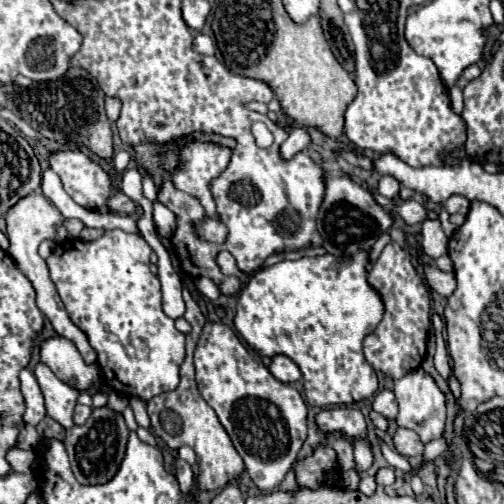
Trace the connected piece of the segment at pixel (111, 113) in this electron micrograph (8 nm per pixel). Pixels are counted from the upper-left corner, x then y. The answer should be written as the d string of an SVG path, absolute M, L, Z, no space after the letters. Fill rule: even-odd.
M106 96L106 112L108 112L108 118L112 122L118 120L118 114L120 114L120 100L116 96Z

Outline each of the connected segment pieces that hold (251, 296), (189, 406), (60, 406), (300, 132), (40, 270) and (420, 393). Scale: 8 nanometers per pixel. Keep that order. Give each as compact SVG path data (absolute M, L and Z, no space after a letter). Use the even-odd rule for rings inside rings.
M358 252L354 258L324 254L294 262L284 260L270 268L258 270L238 296L234 328L256 354L270 358L284 354L300 366L304 376L304 394L310 406L324 408L334 404L354 404L374 396L378 390L378 378L374 368L364 358L362 340L376 328L376 324L380 324L384 304L378 292L366 282L366 262L368 252Z
M182 274L182 296L184 296L184 302L186 302L184 318L190 322L192 330L186 334L186 360L180 366L180 384L178 384L178 388L174 392L164 392L160 396L154 396L148 402L146 408L148 408L150 420L152 420L152 430L154 430L154 434L158 438L162 438L174 450L178 450L180 446L190 446L196 452L196 458L198 458L198 476L196 476L196 480L198 480L200 490L220 490L230 480L238 478L244 472L244 462L242 462L240 454L236 452L236 448L234 448L230 436L226 434L224 426L220 424L216 412L200 396L200 392L196 388L196 382L194 382L192 352L196 348L202 326L206 324L206 318L200 312L194 298L190 296L184 278L186 278L186 274Z
M36 364L34 366L34 376L40 384L40 390L44 394L44 404L46 404L46 414L62 424L66 430L74 426L72 422L72 412L76 406L78 396L82 390L72 388L70 384L64 384L46 364Z
M296 126L296 128L288 134L286 142L282 142L282 146L280 146L280 156L282 156L284 160L290 160L290 156L302 152L306 146L310 146L310 136L308 136L308 132L306 132L302 126Z
M32 192L32 194L20 198L12 208L8 208L4 218L6 218L6 234L10 238L8 256L16 262L20 272L24 272L24 276L32 282L32 286L36 290L36 304L38 304L38 308L42 310L46 320L52 324L52 328L56 330L58 336L64 336L70 342L74 342L74 346L78 348L78 352L82 354L86 364L96 364L96 352L88 344L84 332L80 328L76 328L72 324L72 320L68 318L68 314L64 312L64 304L62 304L62 300L60 300L60 296L56 292L56 286L50 280L48 266L42 264L42 258L38 254L38 246L40 246L42 240L54 240L56 238L56 220L66 220L66 218L60 214L60 210L48 198L44 198L42 192Z
M418 368L414 372L408 372L404 378L396 380L394 382L394 394L396 394L398 406L400 406L400 412L398 412L398 418L396 418L396 424L400 428L414 430L424 444L442 436L444 426L446 426L444 394L438 390L436 382L422 368Z

